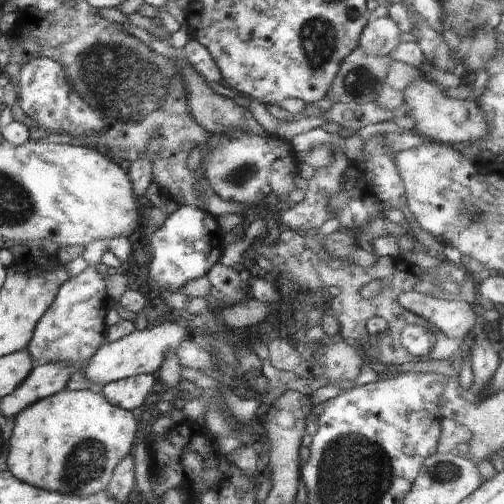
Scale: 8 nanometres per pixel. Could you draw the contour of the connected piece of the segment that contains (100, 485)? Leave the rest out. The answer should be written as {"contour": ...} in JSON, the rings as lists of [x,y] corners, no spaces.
{"contour":[[[88,389],[61,390],[58,394],[27,406],[16,416],[9,440],[8,471],[14,478],[30,486],[88,498],[100,490],[105,490],[118,462],[136,451],[133,443],[136,426],[138,424],[132,411],[110,404],[102,392],[95,393]]]}

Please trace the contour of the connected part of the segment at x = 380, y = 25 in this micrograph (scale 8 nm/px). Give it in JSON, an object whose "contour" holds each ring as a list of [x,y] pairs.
{"contour":[[[390,15],[372,18],[360,32],[358,46],[364,48],[370,56],[386,56],[401,43],[402,33]]]}

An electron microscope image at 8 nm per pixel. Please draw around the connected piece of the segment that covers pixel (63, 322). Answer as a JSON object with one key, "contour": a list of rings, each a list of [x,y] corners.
{"contour":[[[86,266],[77,276],[71,276],[56,293],[54,302],[44,312],[34,329],[26,350],[34,365],[66,361],[80,369],[107,342],[104,320],[109,309],[109,296],[104,279],[95,266]]]}

